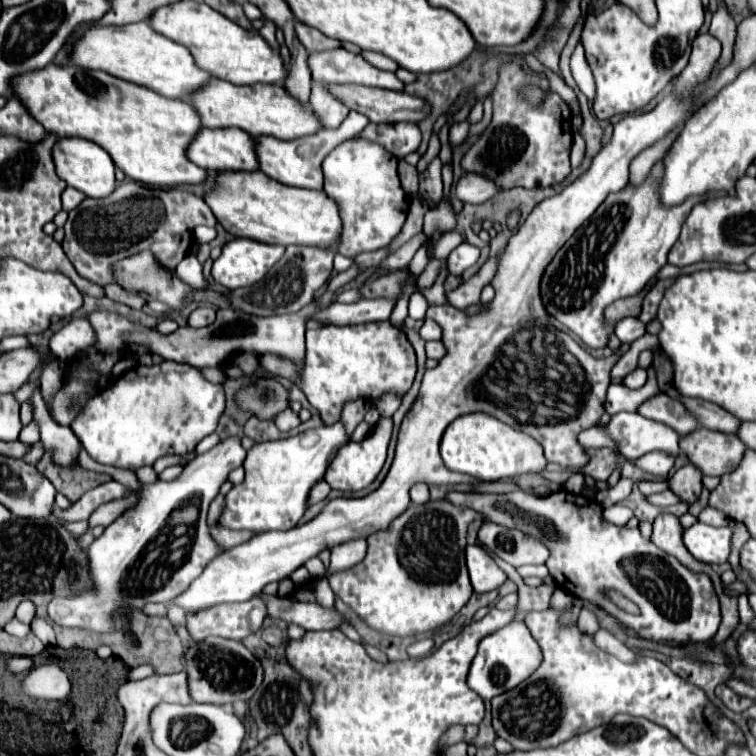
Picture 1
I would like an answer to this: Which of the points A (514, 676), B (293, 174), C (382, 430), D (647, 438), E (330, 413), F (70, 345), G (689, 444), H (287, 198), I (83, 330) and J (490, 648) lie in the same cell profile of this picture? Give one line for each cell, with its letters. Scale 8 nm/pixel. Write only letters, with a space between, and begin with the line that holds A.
A J
B
C
D
E
F I
G
H

